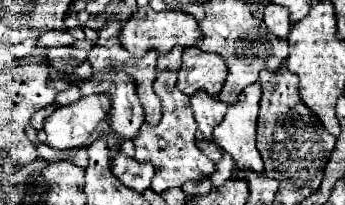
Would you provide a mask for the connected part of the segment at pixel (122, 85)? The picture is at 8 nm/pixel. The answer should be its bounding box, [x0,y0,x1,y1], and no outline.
[80,72,144,144]

